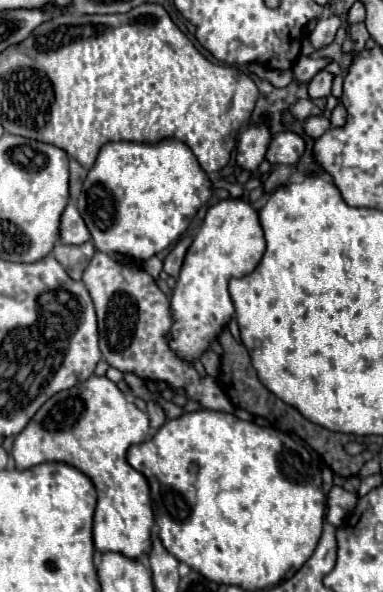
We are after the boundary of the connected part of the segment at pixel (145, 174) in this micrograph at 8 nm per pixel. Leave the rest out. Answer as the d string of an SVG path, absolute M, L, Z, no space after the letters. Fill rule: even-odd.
M162 140L158 144L134 144L134 142L108 142L94 166L90 168L82 194L78 198L78 210L92 234L94 246L100 252L126 254L138 260L148 260L160 250L176 242L192 222L198 208L210 198L212 186L200 168L192 150L178 140Z

